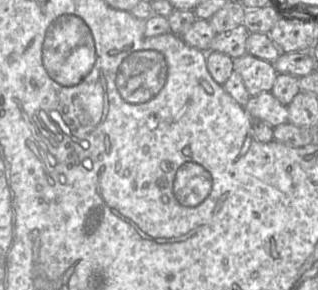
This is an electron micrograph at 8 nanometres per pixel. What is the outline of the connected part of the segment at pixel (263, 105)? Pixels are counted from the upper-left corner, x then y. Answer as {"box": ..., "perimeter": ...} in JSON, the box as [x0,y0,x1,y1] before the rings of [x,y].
{"box":[244,92,289,127],"perimeter":[[[271,92],[251,96],[244,108],[253,119],[262,120],[271,127],[289,122],[287,106]]]}

